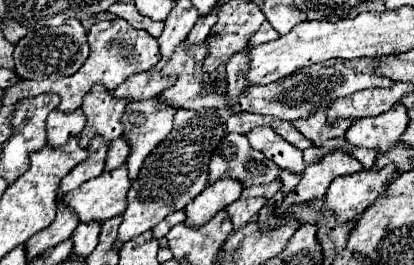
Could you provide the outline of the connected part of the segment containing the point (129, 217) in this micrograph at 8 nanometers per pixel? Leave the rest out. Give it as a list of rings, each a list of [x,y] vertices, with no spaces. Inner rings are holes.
[[[179,109],[175,113],[175,125],[165,141],[149,153],[137,181],[127,193],[127,209],[123,213],[123,223],[119,225],[119,237],[113,249],[121,249],[133,237],[139,237],[145,231],[151,231],[173,211],[185,209],[205,187],[207,187],[207,165],[213,149],[225,135],[223,123],[215,111],[189,111]]]

